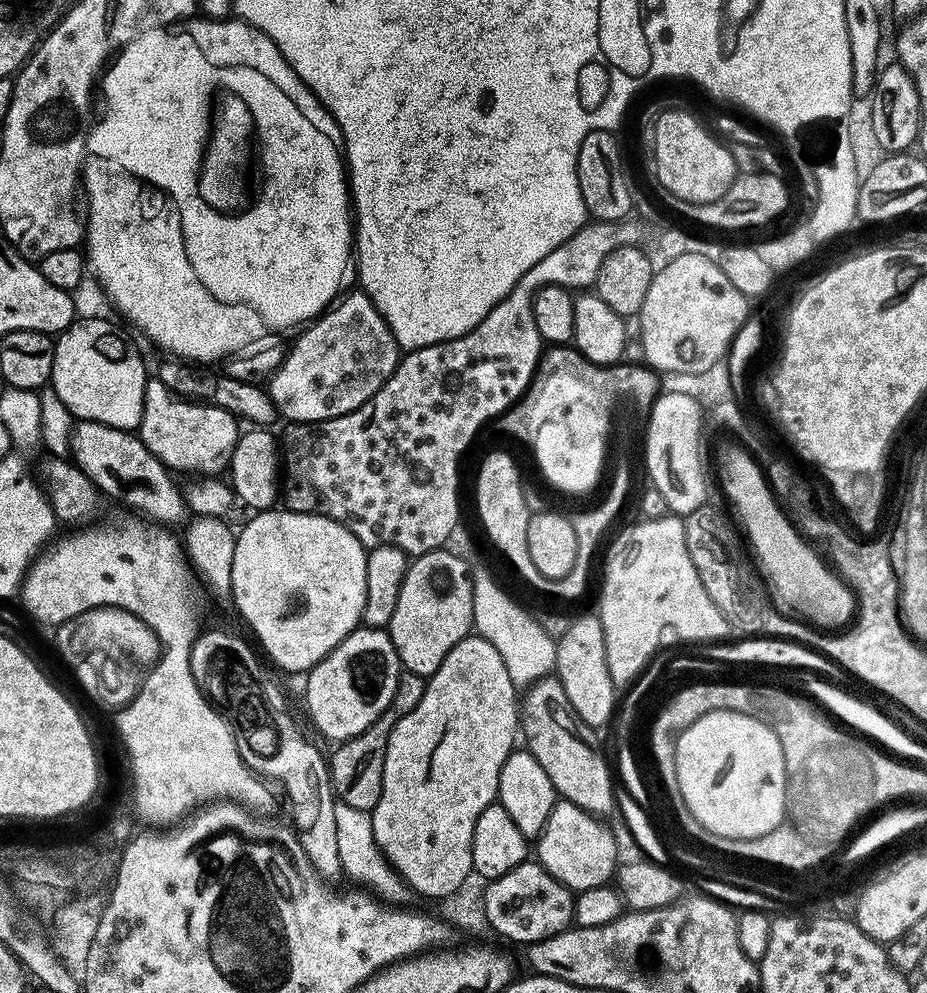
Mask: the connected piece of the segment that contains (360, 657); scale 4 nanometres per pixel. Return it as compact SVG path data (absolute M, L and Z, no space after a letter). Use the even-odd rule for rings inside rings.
M356 628L334 651L322 658L308 673L304 684L304 704L308 707L308 716L312 724L331 742L343 742L362 734L366 726L370 726L390 706L390 698L394 698L394 690L398 686L398 678L402 665L394 650L394 642L387 631L382 628Z

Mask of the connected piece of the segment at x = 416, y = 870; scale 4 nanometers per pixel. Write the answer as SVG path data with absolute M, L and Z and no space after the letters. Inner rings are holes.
M469 634L462 642L458 642L458 646L454 646L454 650L446 654L442 666L438 666L438 670L433 676L427 677L427 681L426 694L422 694L422 702L418 702L418 706L414 706L414 710L410 710L410 714L406 714L406 718L402 718L402 722L394 726L390 742L386 742L386 758L382 766L382 794L372 808L371 818L374 842L393 871L413 893L416 891L420 896L429 896L434 902L440 902L444 897L454 893L465 877L473 872L474 822L478 822L478 814L482 814L486 806L497 803L498 774L502 774L502 762L506 762L508 755L517 747L518 725L522 720L522 712L518 707L518 686L510 678L510 674L506 674L506 662L502 662L502 654L498 654L498 650L494 650L494 646L490 646L490 642L486 642L478 634Z

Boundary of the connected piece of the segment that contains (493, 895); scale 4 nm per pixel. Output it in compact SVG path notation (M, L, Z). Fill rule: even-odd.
M532 858L502 874L502 878L487 881L484 892L487 927L521 946L533 944L556 932L563 932L565 928L573 927L575 906L576 896L573 889L555 880Z

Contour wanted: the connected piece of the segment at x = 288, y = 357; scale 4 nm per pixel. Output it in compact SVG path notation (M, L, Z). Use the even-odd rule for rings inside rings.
M345 291L301 331L305 332L292 345L287 345L284 361L267 381L268 396L285 421L329 420L350 414L394 374L402 350L374 302L364 291L355 291Z

